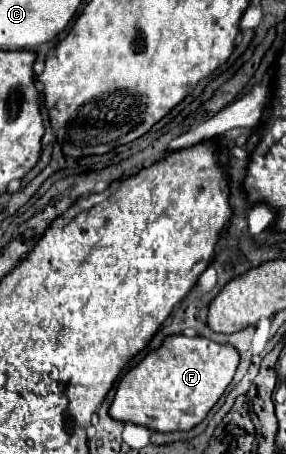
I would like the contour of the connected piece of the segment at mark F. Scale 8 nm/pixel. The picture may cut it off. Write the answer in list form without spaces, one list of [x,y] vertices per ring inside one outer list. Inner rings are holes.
[[[173,334],[163,340],[163,344],[147,354],[135,368],[131,368],[117,386],[113,404],[109,408],[109,416],[121,422],[133,422],[147,426],[149,430],[157,432],[173,432],[173,430],[191,430],[197,426],[207,412],[217,404],[229,382],[233,380],[233,374],[239,366],[239,354],[229,344],[217,344],[203,336],[187,338],[183,334]]]

